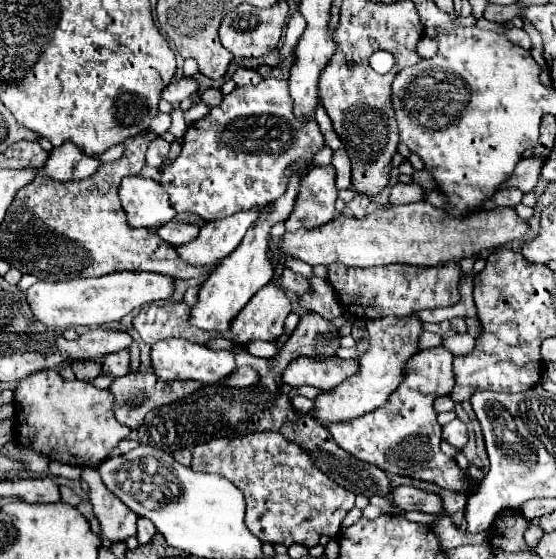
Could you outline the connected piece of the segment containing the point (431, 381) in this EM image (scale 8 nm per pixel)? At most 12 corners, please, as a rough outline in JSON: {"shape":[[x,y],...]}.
{"shape":[[443,346],[409,358],[385,406],[327,424],[351,456],[473,492],[439,448],[433,402],[453,388]]}

